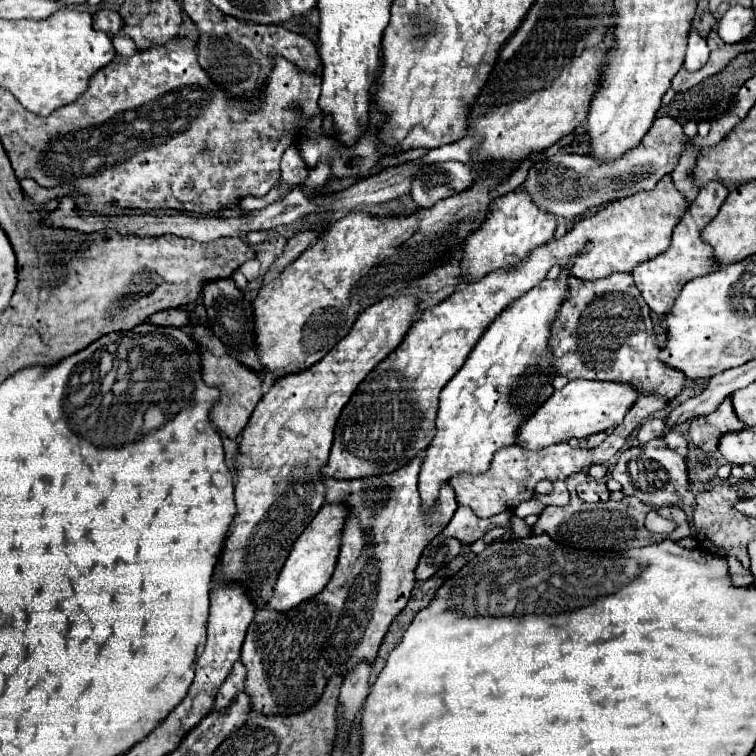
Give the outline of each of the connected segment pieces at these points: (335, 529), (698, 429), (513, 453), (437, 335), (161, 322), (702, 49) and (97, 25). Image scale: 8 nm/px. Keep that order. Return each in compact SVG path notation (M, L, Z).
M334 502L322 506L322 510L314 516L310 526L300 534L298 542L294 544L294 550L290 552L290 558L286 560L286 566L282 568L282 574L278 576L278 582L274 586L274 596L268 602L270 608L290 610L298 606L298 602L312 598L314 594L318 594L318 590L322 590L322 586L326 586L326 582L332 578L338 560L340 538L342 538L342 528L346 518L348 518L346 504Z
M728 396L712 414L698 416L690 424L690 438L696 448L700 448L706 454L712 454L718 450L718 438L726 432L738 432L744 424L738 420L732 398Z
M640 396L634 406L628 410L626 418L622 424L618 424L614 428L614 432L598 446L598 448L572 448L568 444L554 444L554 446L548 446L548 448L542 448L538 452L530 452L518 444L512 444L512 446L506 446L502 450L498 450L492 458L492 466L486 474L478 474L478 476L472 476L472 474L462 474L458 478L452 478L450 480L450 486L454 488L454 494L456 494L456 502L460 506L470 506L474 514L478 514L478 518L490 518L498 512L510 512L514 510L520 502L524 500L530 500L532 498L532 492L534 492L534 486L540 482L540 480L566 480L570 474L576 474L576 472L582 472L586 470L588 466L592 464L604 464L608 462L626 442L626 438L632 434L632 430L636 430L650 414L654 412L660 412L668 406L666 400L660 400L656 396Z
M668 174L648 194L636 194L634 198L624 198L624 200L616 200L608 204L600 212L576 222L572 230L564 234L562 238L548 240L546 244L534 248L522 264L510 270L494 270L494 274L488 274L482 280L462 286L462 290L456 290L452 296L444 298L434 308L424 310L420 318L414 320L414 324L406 332L400 346L362 380L362 384L356 388L356 392L344 406L338 418L336 430L334 430L334 444L330 450L330 460L324 466L322 474L328 478L336 478L336 480L378 476L378 474L394 472L396 468L406 466L406 462L410 462L412 458L420 456L430 446L430 440L434 438L434 420L438 412L440 390L464 366L464 360L468 358L470 350L478 344L484 330L506 310L506 306L510 306L522 294L526 294L526 290L538 286L554 264L558 266L568 264L570 268L568 272L580 280L598 280L614 272L632 272L634 266L656 258L670 246L672 230L684 216L686 208L688 208L688 202L674 188L674 182Z
M174 308L174 310L162 310L162 312L154 314L154 316L150 316L148 322L156 324L156 326L176 326L176 328L184 328L190 322L190 318L188 318L188 312Z
M696 28L690 30L690 38L688 38L688 50L686 50L686 58L684 58L684 68L686 70L700 70L710 56L710 48L706 44L706 40L698 34Z
M102 8L94 14L94 30L100 30L100 32L114 36L116 32L120 32L120 28L122 28L122 18L118 12Z

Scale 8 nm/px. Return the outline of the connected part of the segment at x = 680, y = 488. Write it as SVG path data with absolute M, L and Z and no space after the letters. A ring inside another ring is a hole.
M656 438L650 444L644 444L638 448L624 450L618 458L618 464L610 472L610 478L614 478L616 482L622 484L622 490L626 496L634 494L642 502L656 504L656 506L678 504L688 490L686 460L680 454L676 454L674 450L670 450L662 438Z

